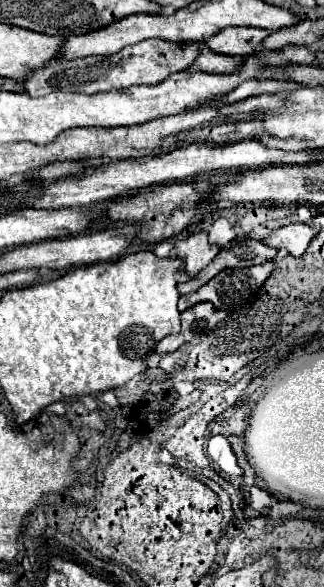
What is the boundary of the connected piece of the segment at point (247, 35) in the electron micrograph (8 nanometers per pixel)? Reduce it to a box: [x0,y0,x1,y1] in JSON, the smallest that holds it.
[206,27,270,57]

